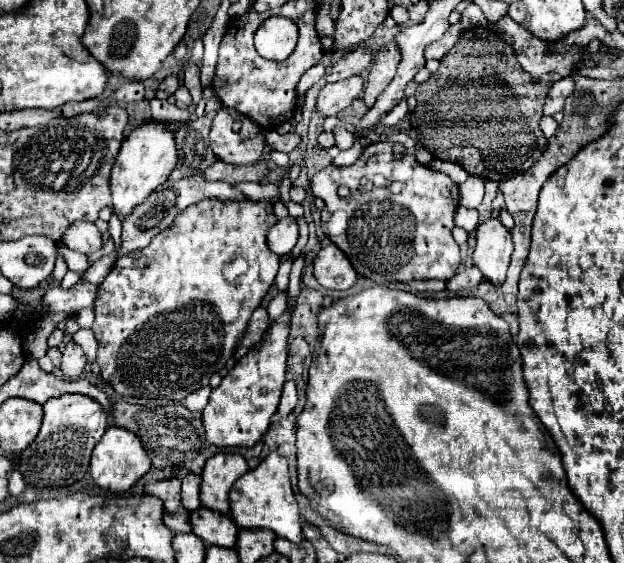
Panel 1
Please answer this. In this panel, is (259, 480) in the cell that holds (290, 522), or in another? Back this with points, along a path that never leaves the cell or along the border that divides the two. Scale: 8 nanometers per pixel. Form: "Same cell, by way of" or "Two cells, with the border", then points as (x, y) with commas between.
Same cell, by way of (276, 498)

